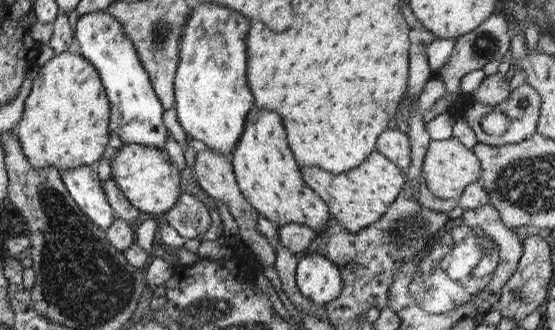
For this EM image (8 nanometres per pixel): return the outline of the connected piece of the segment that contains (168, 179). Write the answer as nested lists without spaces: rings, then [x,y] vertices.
[[[124,144],[109,162],[109,171],[115,187],[143,217],[168,212],[180,197],[180,172],[169,161],[164,150],[142,144]]]

